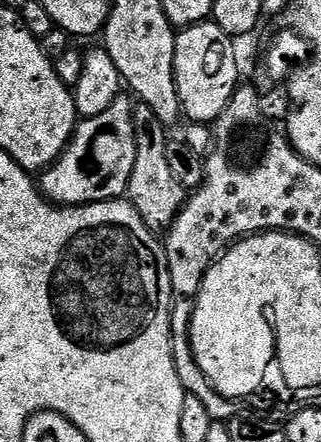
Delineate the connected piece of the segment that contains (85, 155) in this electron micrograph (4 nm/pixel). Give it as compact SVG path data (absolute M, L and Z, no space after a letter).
M122 94L110 102L110 110L85 116L77 123L68 147L39 177L39 187L47 199L61 206L75 206L118 200L127 193L136 153L133 107L133 97Z

